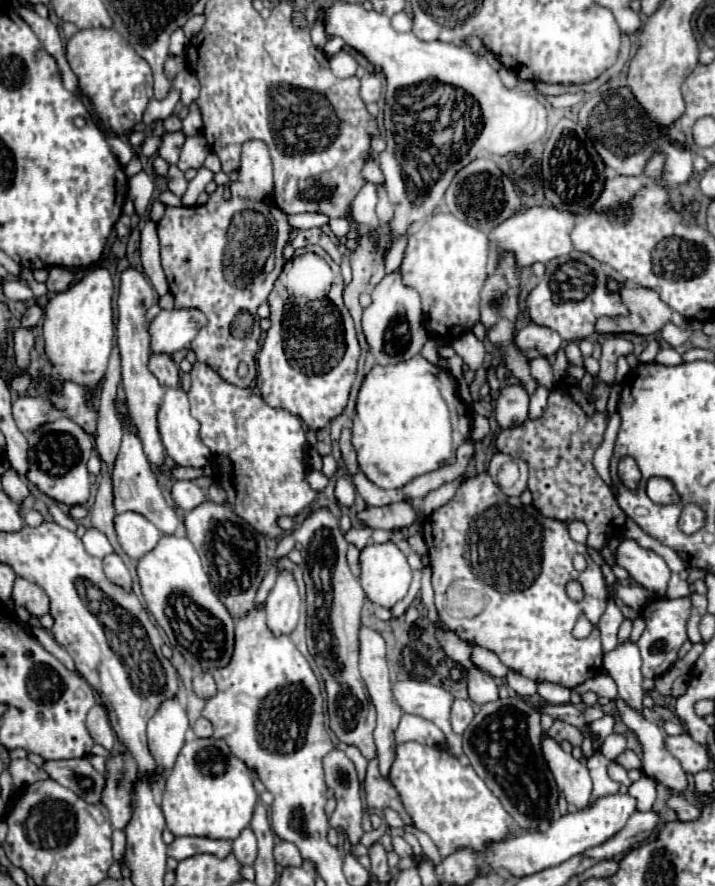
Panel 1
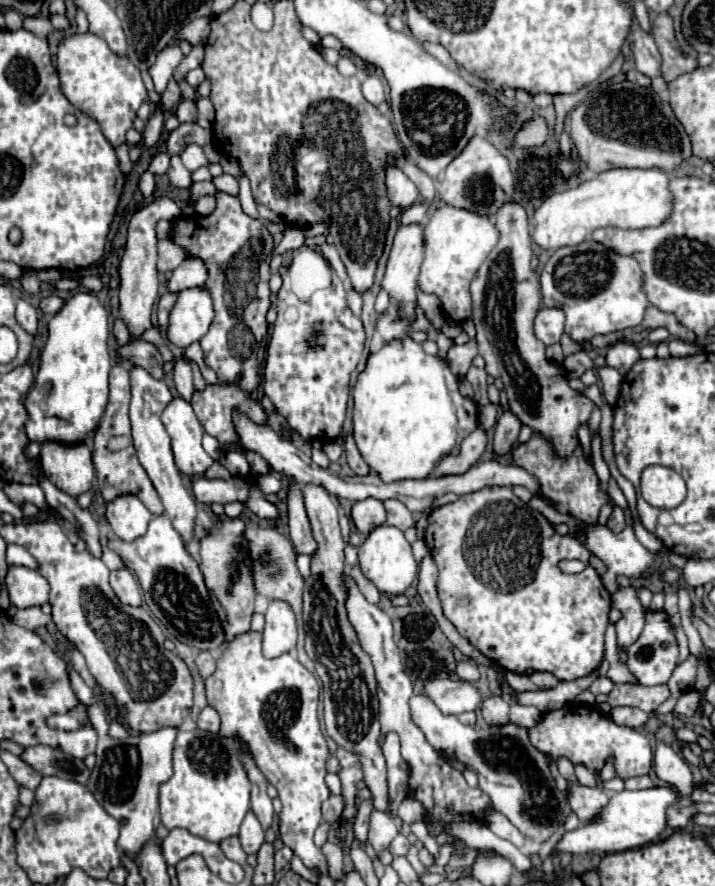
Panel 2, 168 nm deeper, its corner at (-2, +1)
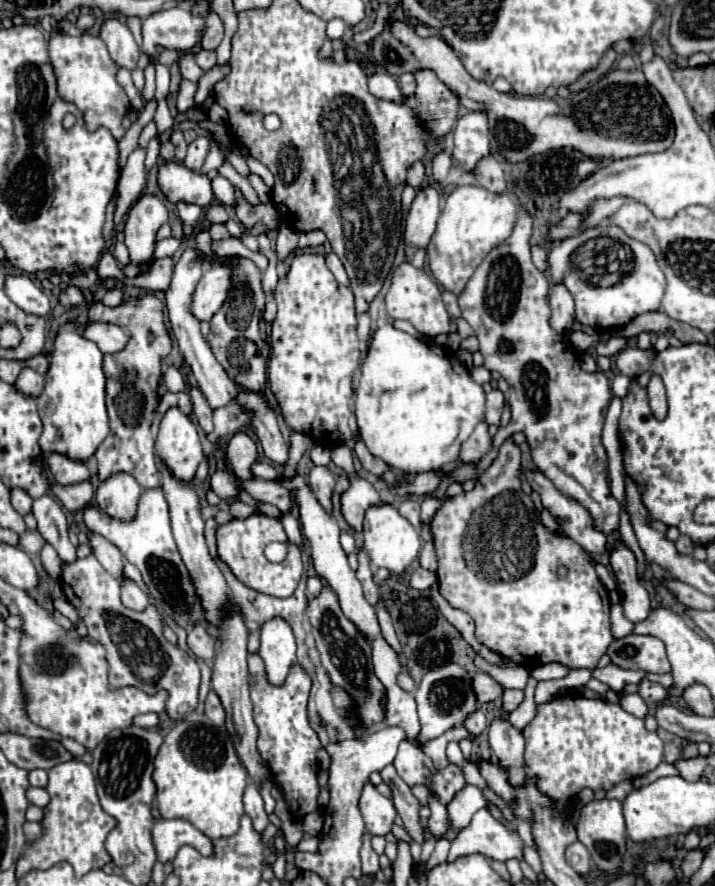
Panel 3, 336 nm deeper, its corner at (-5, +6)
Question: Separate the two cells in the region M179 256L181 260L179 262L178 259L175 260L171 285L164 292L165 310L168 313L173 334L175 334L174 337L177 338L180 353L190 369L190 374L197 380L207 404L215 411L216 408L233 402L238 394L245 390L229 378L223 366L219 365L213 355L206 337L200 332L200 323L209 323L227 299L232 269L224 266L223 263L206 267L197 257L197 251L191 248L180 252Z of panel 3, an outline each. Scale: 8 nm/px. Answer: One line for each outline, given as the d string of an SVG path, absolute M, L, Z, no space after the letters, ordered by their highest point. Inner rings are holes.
M187 248L180 252L179 256L181 256L181 260L179 262L178 259L175 260L171 285L164 292L165 310L168 313L173 334L175 334L174 337L177 338L180 353L190 369L190 374L197 380L198 387L203 392L207 404L215 411L216 408L227 406L227 403L233 402L238 397L238 394L245 389L233 382L223 369L223 366L219 365L207 343L206 337L201 335L199 320L190 312L192 294L197 283L203 277L206 266L200 262L195 249Z
M223 263L207 266L204 269L203 277L197 283L190 304L191 314L200 323L209 323L227 299L230 274L232 274L231 267L224 266Z

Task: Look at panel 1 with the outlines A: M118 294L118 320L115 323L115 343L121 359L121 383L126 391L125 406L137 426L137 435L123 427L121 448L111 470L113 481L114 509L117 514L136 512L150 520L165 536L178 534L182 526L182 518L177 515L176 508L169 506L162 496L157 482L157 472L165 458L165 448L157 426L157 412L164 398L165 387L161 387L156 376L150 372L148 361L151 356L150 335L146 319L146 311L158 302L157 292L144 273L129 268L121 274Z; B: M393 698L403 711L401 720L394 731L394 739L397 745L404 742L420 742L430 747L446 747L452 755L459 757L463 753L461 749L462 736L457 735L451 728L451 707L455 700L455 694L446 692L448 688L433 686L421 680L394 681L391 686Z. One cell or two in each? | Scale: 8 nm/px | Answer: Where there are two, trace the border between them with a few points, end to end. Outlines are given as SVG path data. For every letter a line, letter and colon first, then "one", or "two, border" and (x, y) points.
A: two, border (137, 434), (149, 466), (156, 472)
B: two, border (403, 713), (413, 713), (429, 719), (444, 734), (445, 746)

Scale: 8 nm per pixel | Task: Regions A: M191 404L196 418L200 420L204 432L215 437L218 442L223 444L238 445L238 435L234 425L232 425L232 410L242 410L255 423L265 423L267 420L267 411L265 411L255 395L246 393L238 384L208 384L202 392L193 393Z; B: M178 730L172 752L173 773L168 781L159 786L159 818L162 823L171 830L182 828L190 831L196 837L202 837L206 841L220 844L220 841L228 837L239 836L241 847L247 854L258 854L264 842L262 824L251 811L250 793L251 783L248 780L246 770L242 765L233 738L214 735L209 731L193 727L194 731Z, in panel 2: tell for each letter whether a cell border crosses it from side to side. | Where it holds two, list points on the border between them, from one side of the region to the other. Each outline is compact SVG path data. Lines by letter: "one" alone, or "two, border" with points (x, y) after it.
A: one
B: two, border (250, 810), (245, 813), (239, 824), (239, 835)

